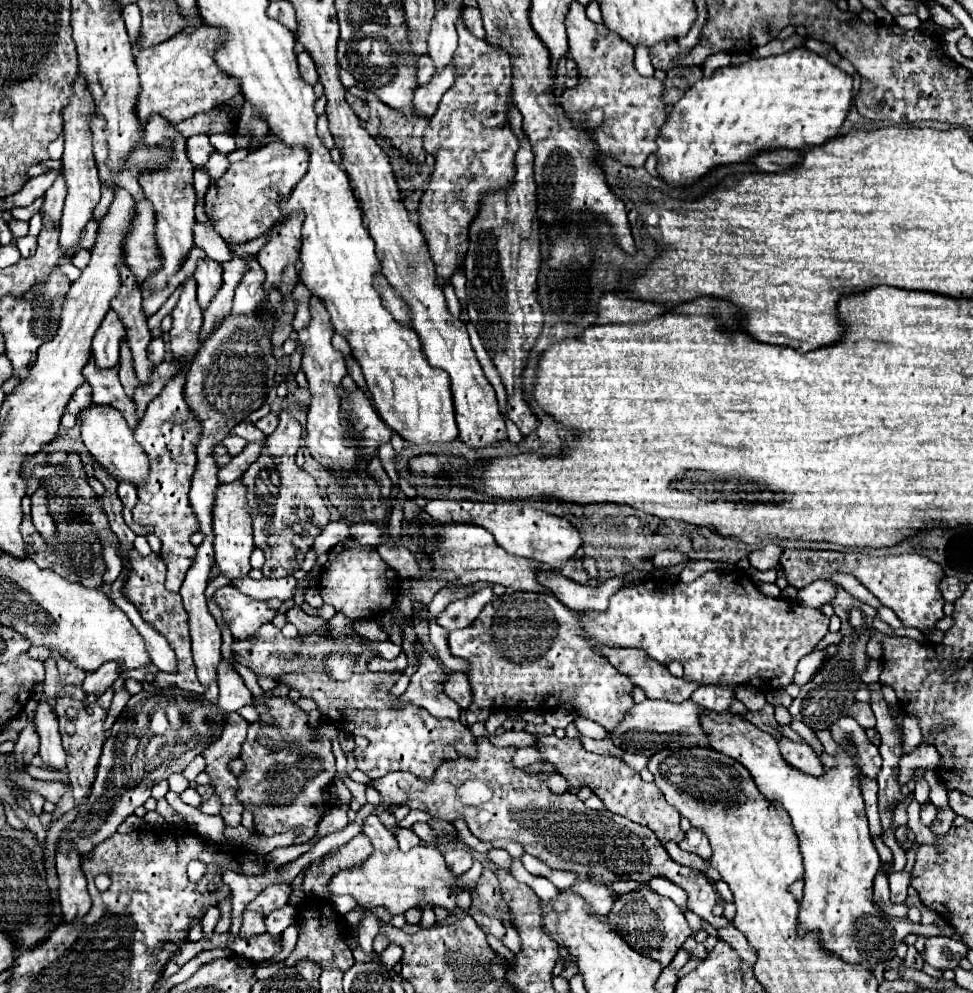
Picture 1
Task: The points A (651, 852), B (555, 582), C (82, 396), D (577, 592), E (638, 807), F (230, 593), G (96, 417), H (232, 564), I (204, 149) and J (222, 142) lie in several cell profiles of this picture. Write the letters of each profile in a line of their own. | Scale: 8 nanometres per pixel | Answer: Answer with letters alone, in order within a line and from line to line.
A
B D
C
E
F
G
H
I
J

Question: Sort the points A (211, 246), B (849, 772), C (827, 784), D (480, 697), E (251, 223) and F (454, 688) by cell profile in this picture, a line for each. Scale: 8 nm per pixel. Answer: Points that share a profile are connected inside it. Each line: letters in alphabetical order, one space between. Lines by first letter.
A
B C
D
E
F

